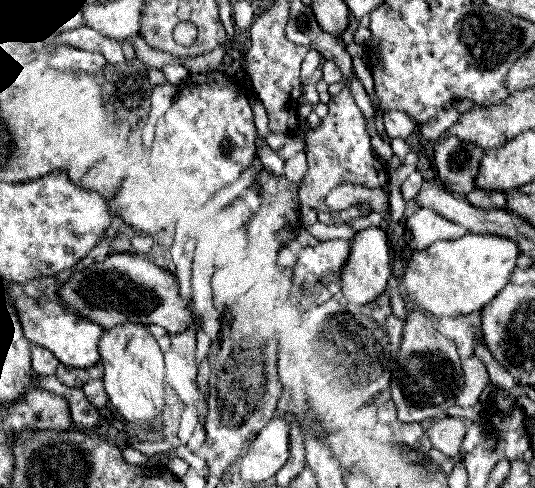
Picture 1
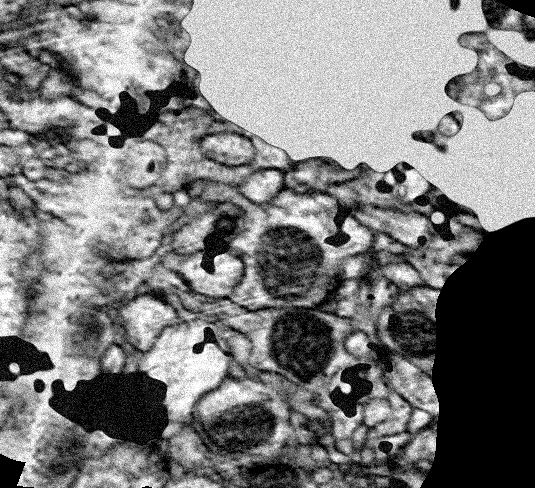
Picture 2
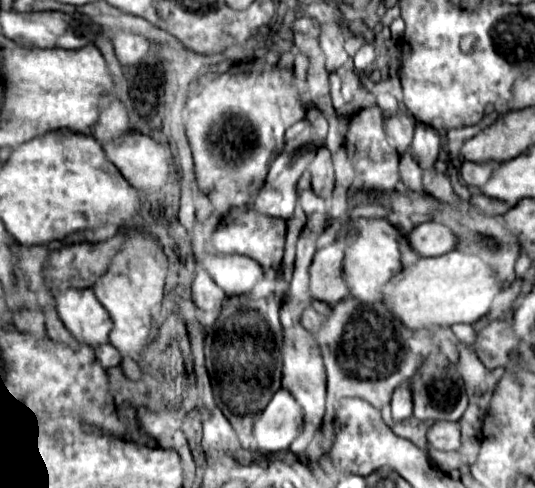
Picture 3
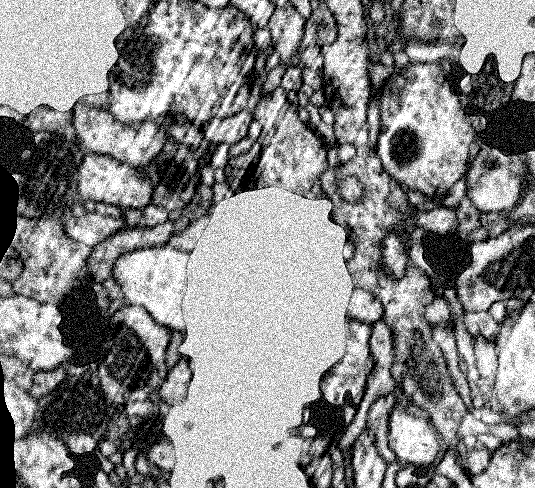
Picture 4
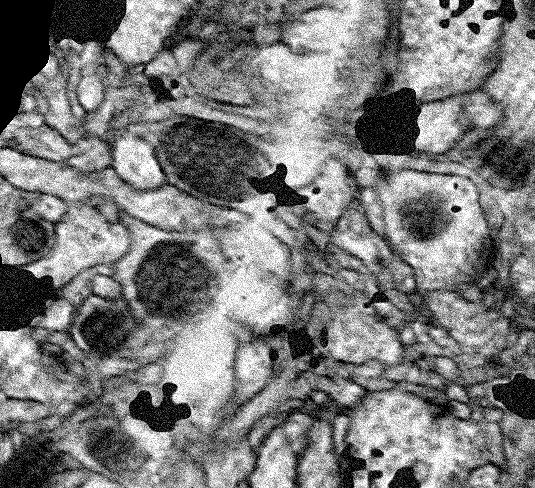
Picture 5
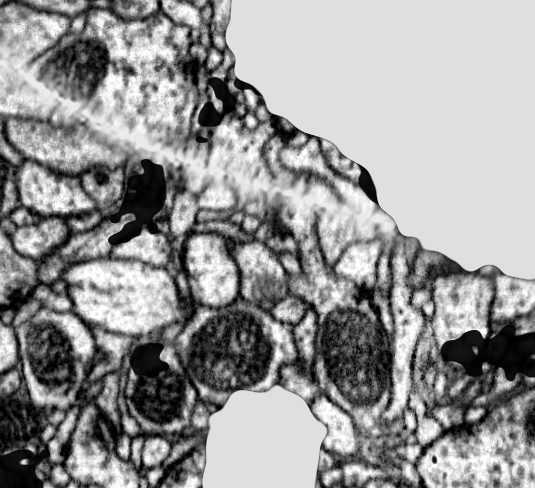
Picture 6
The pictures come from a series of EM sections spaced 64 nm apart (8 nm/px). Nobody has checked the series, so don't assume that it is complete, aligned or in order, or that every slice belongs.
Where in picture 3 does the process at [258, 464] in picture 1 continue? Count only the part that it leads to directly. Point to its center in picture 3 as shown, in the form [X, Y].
[281, 423]

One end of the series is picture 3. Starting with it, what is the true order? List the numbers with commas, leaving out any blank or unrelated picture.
3, 5, 6, 1, 4, 2

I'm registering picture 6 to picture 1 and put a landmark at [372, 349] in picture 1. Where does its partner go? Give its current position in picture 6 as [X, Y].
[210, 355]

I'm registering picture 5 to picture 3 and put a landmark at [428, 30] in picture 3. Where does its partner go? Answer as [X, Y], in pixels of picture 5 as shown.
[448, 438]

